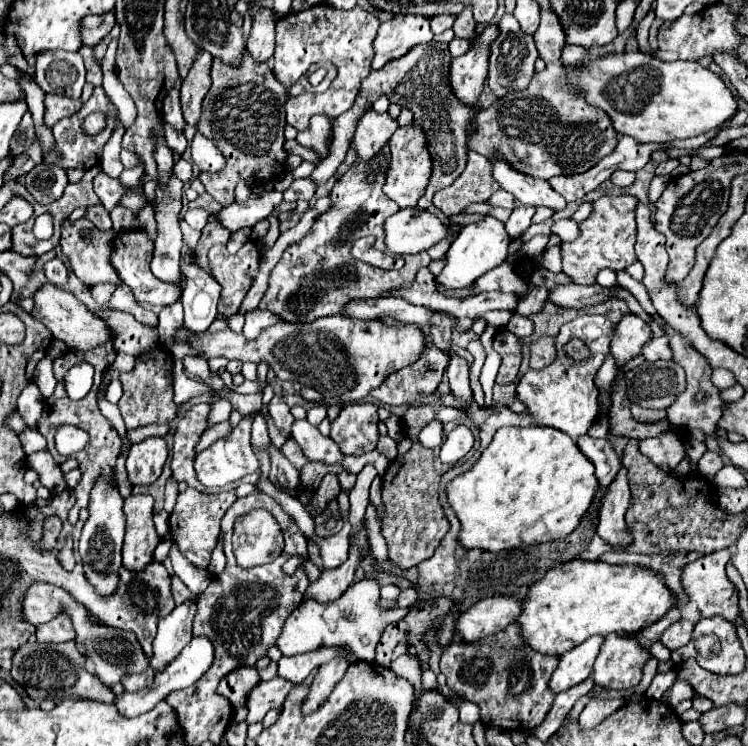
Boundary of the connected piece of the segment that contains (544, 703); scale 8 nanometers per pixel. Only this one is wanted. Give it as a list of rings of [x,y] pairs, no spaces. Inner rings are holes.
[[[511,624],[499,634],[475,644],[451,642],[441,656],[441,672],[447,676],[451,688],[481,708],[481,722],[487,726],[517,722],[521,728],[529,730],[539,726],[551,710],[555,694],[549,690],[547,682],[557,662],[559,656],[543,656],[529,648],[519,636],[517,624]]]

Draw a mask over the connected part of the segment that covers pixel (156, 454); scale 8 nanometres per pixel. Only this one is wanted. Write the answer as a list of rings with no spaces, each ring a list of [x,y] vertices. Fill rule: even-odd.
[[[145,438],[139,444],[133,444],[127,454],[127,478],[133,486],[153,484],[163,470],[167,460],[167,444],[163,438]]]

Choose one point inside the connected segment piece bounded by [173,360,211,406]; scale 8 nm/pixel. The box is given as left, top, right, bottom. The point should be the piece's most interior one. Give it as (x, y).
(186, 388)

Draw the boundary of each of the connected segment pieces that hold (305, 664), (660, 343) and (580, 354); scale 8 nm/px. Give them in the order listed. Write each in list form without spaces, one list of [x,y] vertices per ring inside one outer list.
[[[337,646],[319,648],[319,650],[297,654],[297,656],[281,656],[277,662],[277,676],[285,678],[293,684],[299,684],[309,676],[309,672],[313,668],[319,668],[321,664],[329,662],[335,656],[335,652],[337,652]]]
[[[661,336],[661,338],[651,338],[643,350],[641,356],[647,362],[655,362],[655,360],[671,360],[671,348],[669,348],[669,338]]]
[[[571,340],[565,346],[565,352],[567,352],[567,357],[573,360],[585,360],[589,356],[589,350],[587,350],[587,346],[581,340]]]

